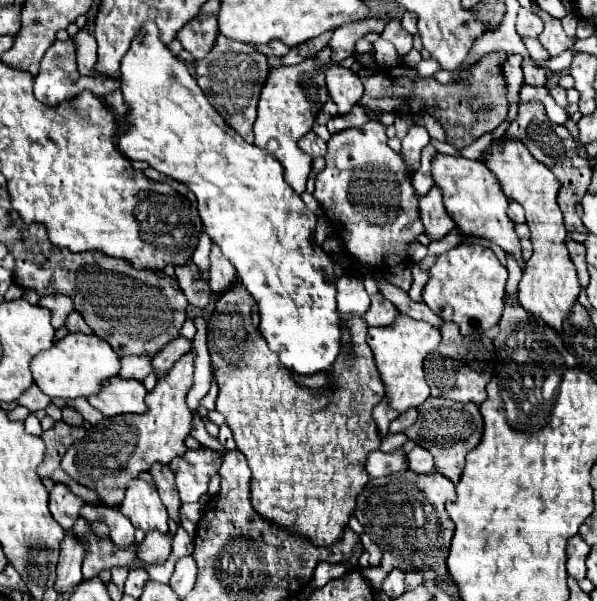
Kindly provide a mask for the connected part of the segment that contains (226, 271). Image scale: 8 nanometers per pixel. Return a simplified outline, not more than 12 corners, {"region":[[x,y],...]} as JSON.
{"region":[[213,244],[209,282],[215,294],[227,290],[237,274]]}

